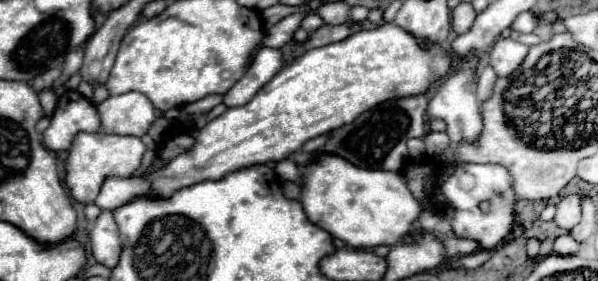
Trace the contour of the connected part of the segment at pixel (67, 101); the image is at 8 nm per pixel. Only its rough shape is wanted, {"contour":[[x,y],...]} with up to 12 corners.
{"contour":[[79,91],[59,97],[43,143],[67,151],[77,133],[101,129],[95,105]]}

